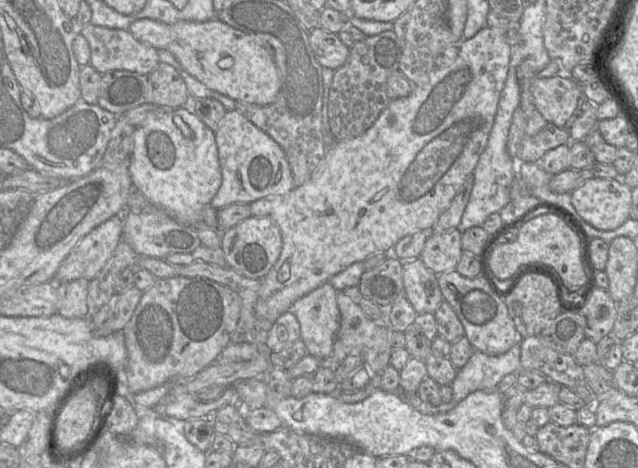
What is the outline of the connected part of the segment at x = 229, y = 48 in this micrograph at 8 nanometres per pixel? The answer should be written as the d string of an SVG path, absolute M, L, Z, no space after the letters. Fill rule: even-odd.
M217 17L204 22L180 20L173 24L143 18L132 22L128 30L136 39L157 50L170 51L182 70L208 88L235 101L268 105L278 95L278 70L271 54L260 44L260 39L224 23Z

